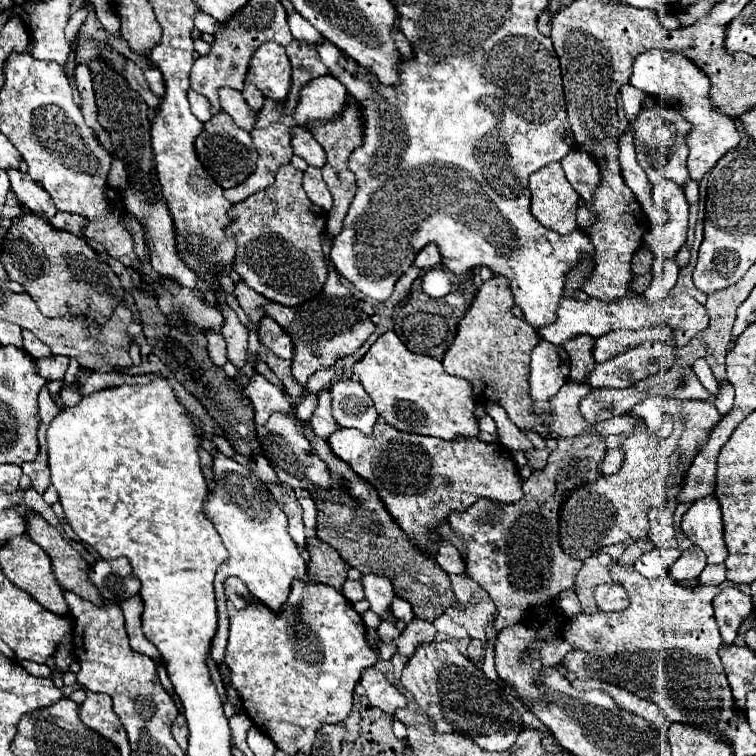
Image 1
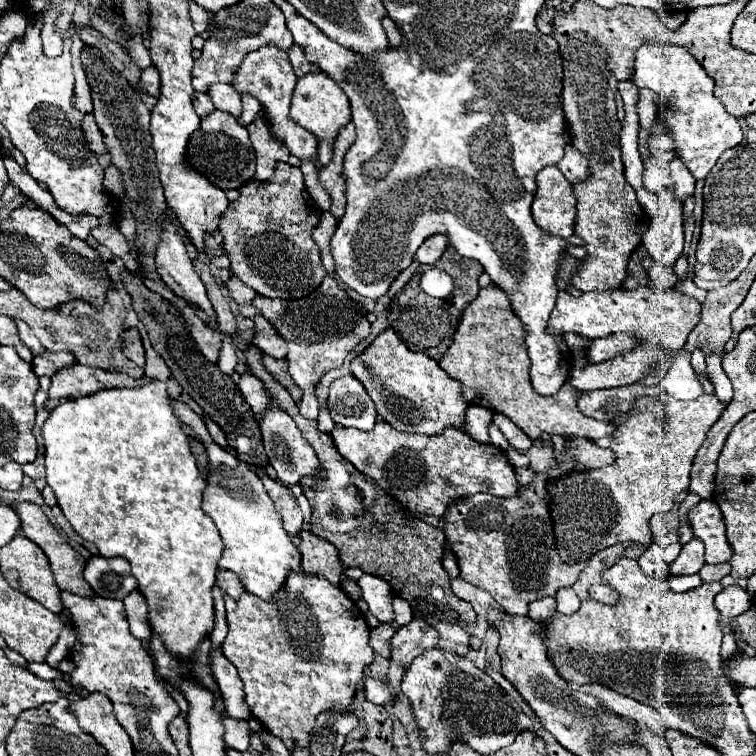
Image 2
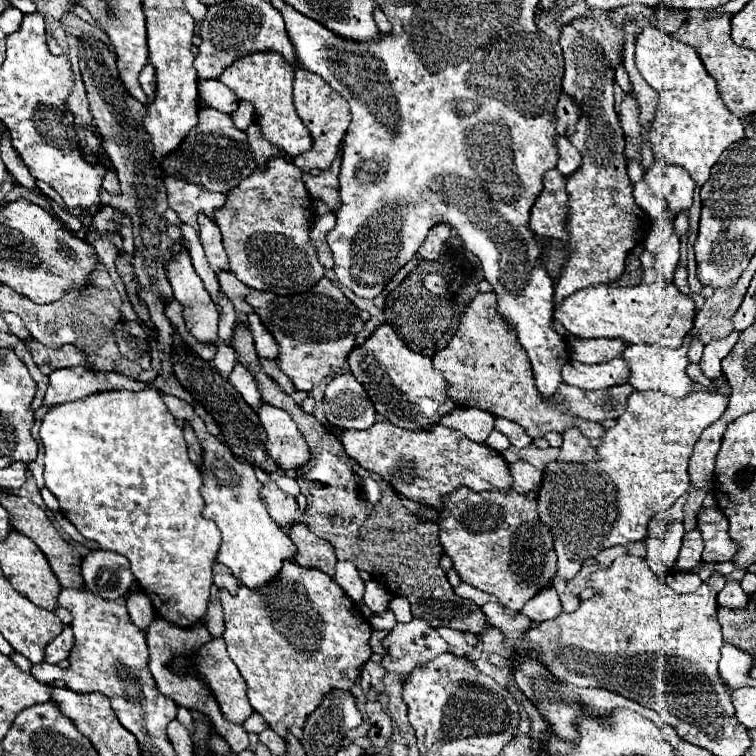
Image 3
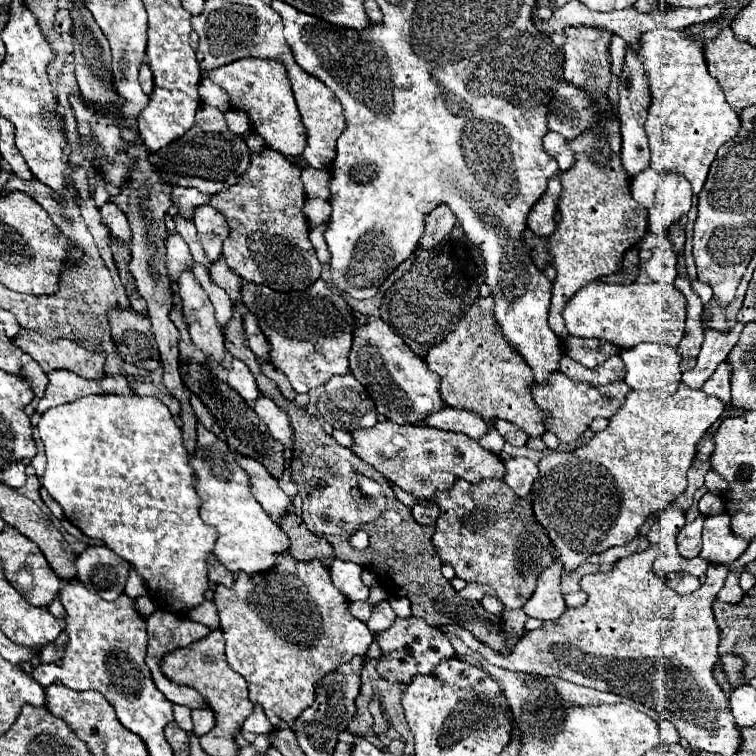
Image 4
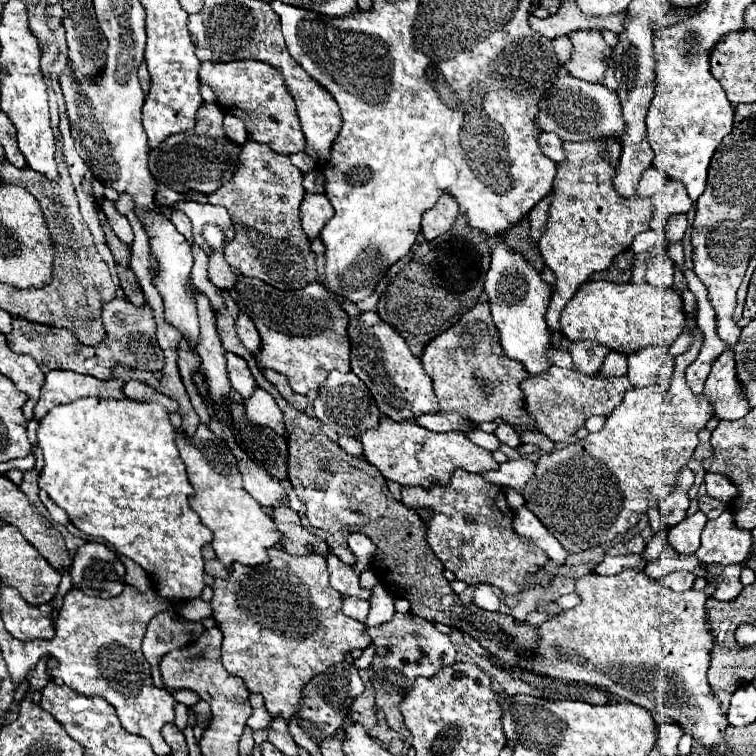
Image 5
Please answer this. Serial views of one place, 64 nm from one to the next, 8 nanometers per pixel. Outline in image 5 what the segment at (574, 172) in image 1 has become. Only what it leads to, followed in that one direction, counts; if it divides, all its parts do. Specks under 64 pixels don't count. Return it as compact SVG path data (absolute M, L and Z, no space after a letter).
M540 132L538 136L538 144L540 150L554 162L562 162L564 160L564 150L562 150L562 140L552 134L552 132Z

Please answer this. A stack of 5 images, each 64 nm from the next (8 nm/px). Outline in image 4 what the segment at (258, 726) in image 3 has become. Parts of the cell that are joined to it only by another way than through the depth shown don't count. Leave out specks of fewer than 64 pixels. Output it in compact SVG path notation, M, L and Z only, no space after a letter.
M254 704L253 712L245 720L242 730L258 735L270 733L274 730L274 728L272 728L270 720L266 718L266 714L264 714L262 706L260 706L260 704Z

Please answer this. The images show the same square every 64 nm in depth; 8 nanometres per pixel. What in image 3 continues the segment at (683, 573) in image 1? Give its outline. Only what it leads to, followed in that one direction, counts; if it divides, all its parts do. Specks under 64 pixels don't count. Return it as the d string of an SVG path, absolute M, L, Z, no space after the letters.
M694 528L690 532L684 534L682 538L682 548L680 548L680 554L678 554L678 570L684 570L684 572L690 572L692 566L696 566L702 558L702 536L700 536L700 530Z

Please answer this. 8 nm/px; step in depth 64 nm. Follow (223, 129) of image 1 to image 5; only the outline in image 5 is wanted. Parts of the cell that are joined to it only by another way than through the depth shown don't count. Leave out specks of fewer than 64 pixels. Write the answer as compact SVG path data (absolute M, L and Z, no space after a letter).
M204 102L196 114L196 126L188 132L174 134L168 140L164 140L158 148L150 150L150 172L168 188L176 192L186 190L200 190L204 194L212 194L220 186L224 186L236 166L238 166L238 154L240 148L234 146L222 130L222 118L224 112L218 104Z

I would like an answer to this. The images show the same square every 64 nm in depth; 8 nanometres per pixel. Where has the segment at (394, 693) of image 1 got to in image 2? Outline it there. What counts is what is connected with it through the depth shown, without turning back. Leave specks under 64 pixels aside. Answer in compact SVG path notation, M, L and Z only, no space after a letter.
M366 678L364 684L366 684L366 700L370 700L374 704L388 704L394 698L390 688L386 684L382 684L380 680Z

